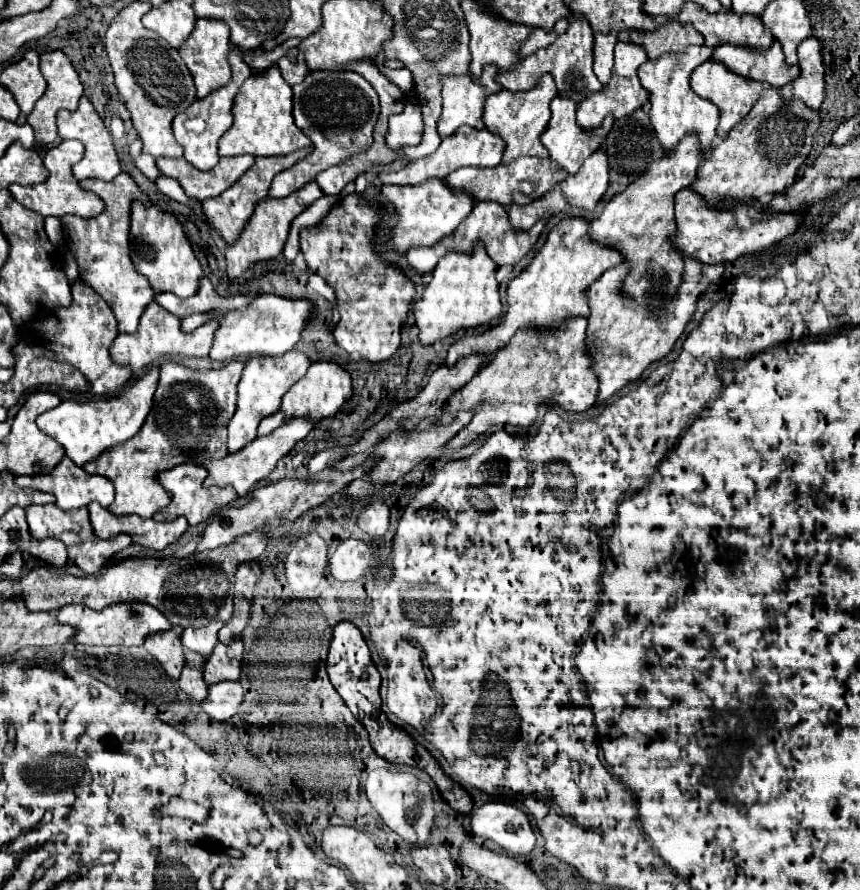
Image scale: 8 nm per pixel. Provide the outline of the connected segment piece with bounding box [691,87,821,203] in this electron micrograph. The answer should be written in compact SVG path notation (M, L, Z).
M777 87L765 89L761 93L761 99L753 105L753 109L749 111L749 115L745 115L745 119L733 127L727 135L727 139L717 141L717 145L709 151L707 159L703 161L703 165L699 167L697 179L691 185L693 191L697 191L699 195L703 195L705 199L709 199L711 203L723 203L723 201L741 201L745 197L757 197L763 199L765 195L777 195L783 193L797 177L797 169L803 165L803 161L807 159L809 151L811 151L811 141L813 141L813 133L819 129L821 123L821 115L819 111L807 107L801 99L791 99L785 101L779 93Z

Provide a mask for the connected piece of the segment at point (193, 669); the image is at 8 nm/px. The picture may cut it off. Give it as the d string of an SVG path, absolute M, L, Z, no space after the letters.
M199 655L197 663L189 663L183 667L181 677L177 681L181 691L185 691L195 701L205 699L205 695L207 695L207 683L201 679L201 663L203 663L203 657Z

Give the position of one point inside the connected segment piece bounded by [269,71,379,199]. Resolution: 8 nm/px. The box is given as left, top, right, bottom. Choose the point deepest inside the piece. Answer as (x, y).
(337, 110)

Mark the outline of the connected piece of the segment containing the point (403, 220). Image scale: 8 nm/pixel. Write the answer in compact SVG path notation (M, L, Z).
M427 179L417 185L383 185L383 195L399 213L399 225L391 231L391 247L399 253L407 253L421 245L433 245L437 239L451 235L475 205L471 195L453 191L445 179Z

